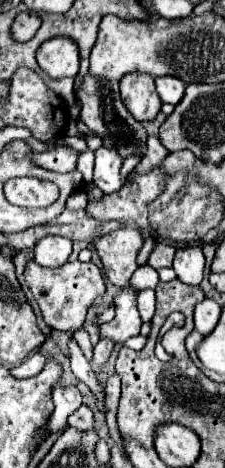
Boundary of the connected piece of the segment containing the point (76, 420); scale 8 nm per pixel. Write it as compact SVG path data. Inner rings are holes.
M82 404L70 418L68 418L68 424L74 428L78 428L80 432L88 432L88 430L94 430L94 414L92 414L92 410L86 406L86 404Z

